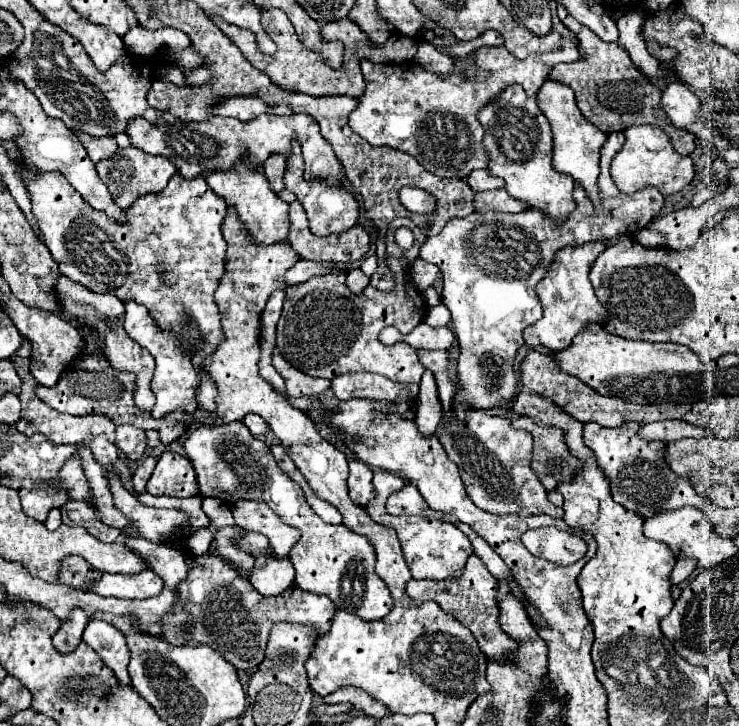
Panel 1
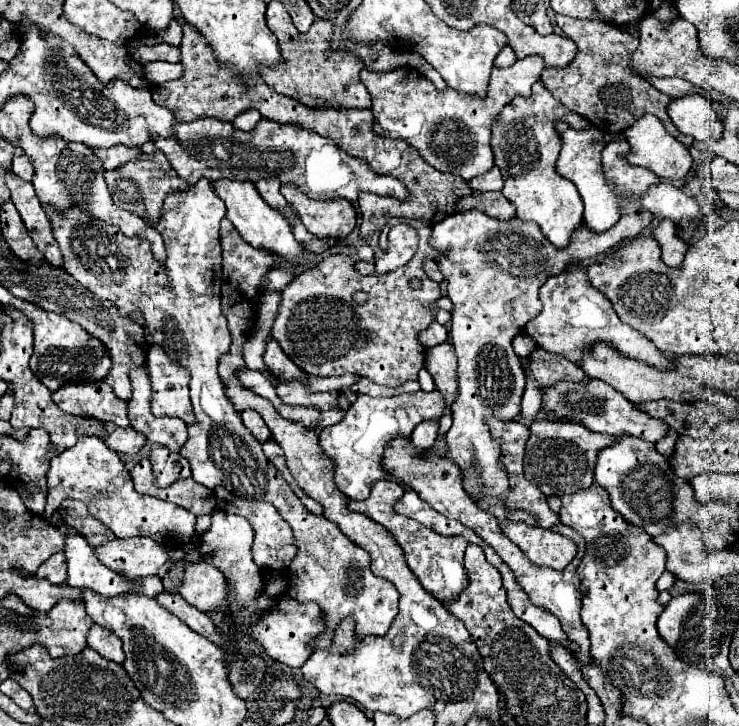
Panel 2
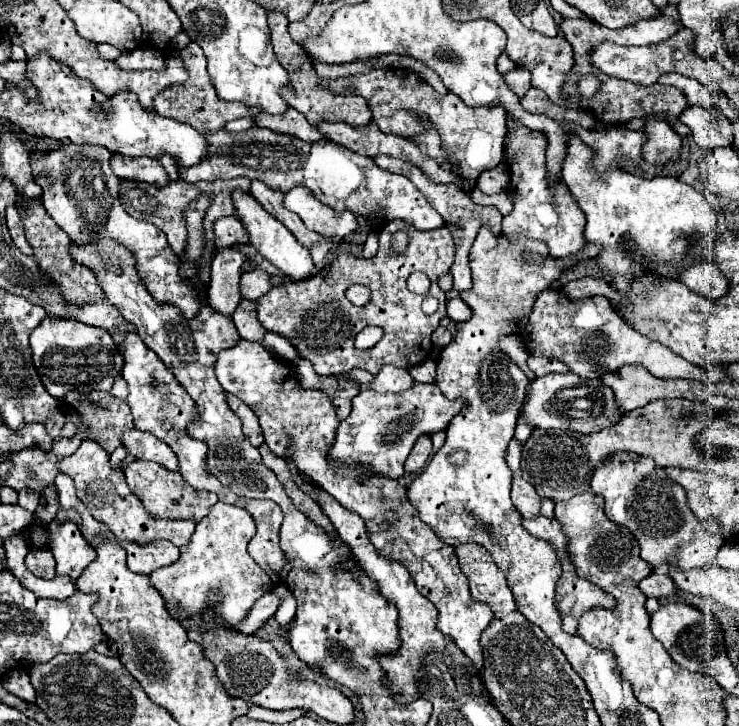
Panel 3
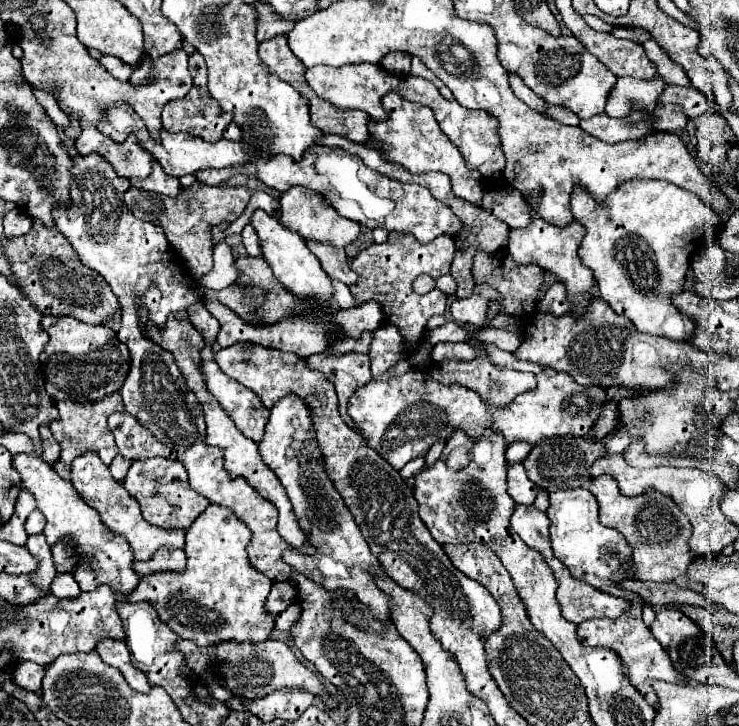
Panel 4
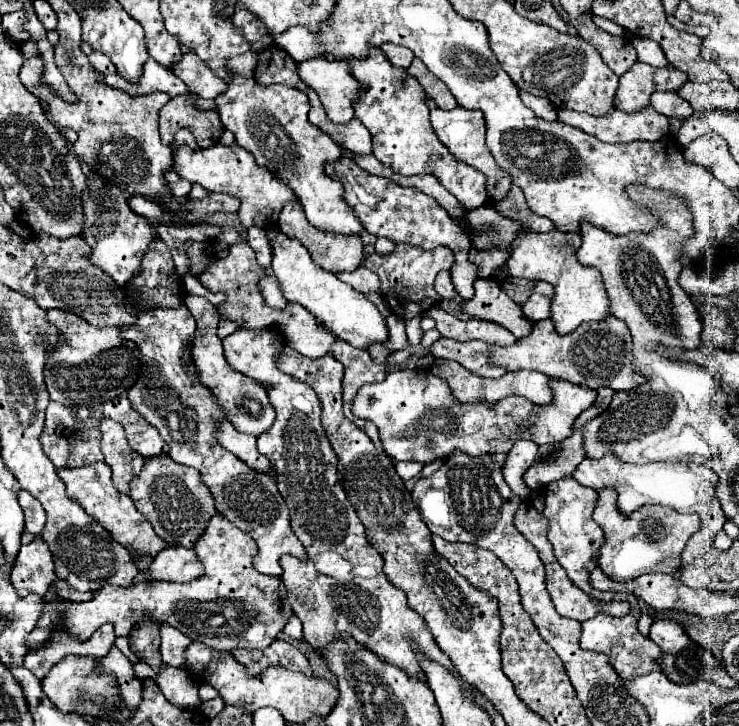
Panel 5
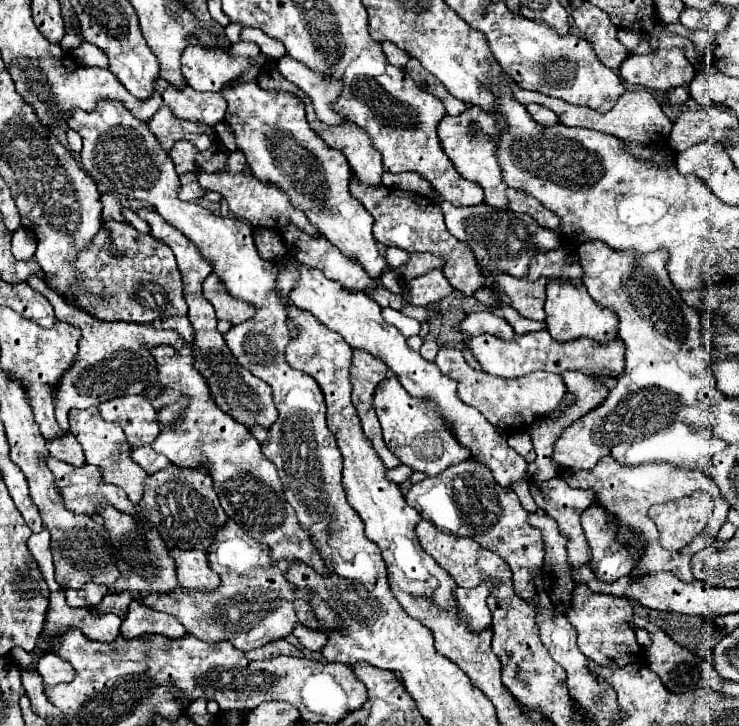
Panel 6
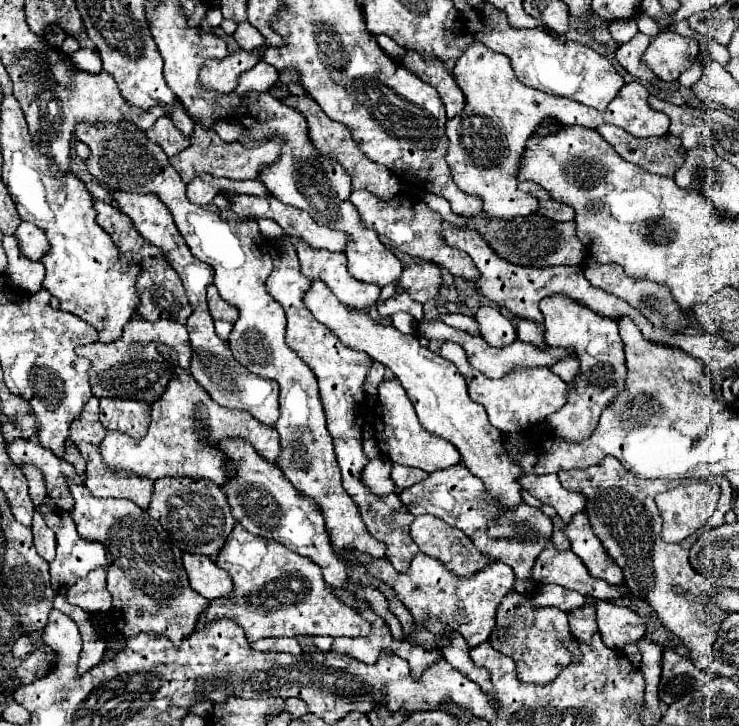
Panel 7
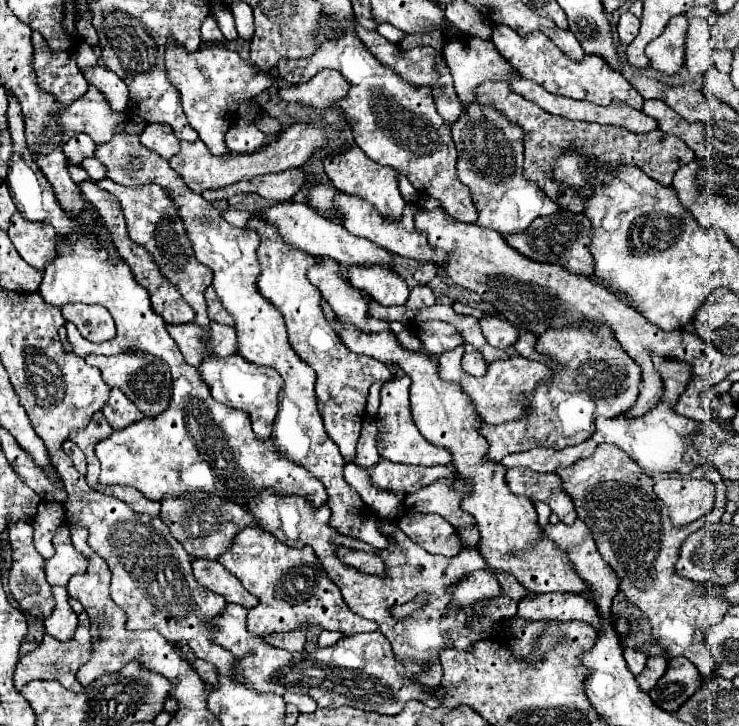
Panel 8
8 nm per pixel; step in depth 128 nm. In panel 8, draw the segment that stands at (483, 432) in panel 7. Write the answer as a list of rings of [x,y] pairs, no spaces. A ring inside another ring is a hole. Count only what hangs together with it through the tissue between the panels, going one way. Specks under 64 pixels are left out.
[[[322,302],[322,310],[328,322],[336,328],[338,336],[356,354],[366,354],[374,356],[376,360],[384,364],[398,364],[410,378],[410,408],[412,408],[412,418],[422,432],[422,436],[432,442],[434,446],[446,448],[452,454],[452,466],[454,472],[464,480],[464,486],[470,488],[464,498],[460,508],[470,514],[480,530],[480,540],[478,540],[478,552],[486,560],[484,570],[476,570],[462,580],[454,582],[448,588],[448,594],[452,598],[452,606],[448,606],[448,612],[452,610],[462,610],[466,606],[472,606],[480,600],[490,600],[498,598],[502,594],[502,586],[498,584],[498,572],[512,574],[528,594],[548,594],[548,592],[586,592],[586,584],[574,574],[570,568],[570,560],[562,556],[550,540],[546,540],[546,534],[538,528],[536,524],[536,510],[534,504],[524,498],[516,496],[508,490],[504,482],[504,466],[498,462],[486,462],[484,454],[488,450],[488,442],[478,434],[480,426],[480,416],[474,410],[474,404],[470,398],[460,390],[460,386],[444,382],[438,378],[438,360],[424,354],[424,352],[408,352],[404,350],[396,336],[392,332],[380,332],[380,334],[364,334],[354,330],[352,326],[338,324],[334,318],[330,306]]]

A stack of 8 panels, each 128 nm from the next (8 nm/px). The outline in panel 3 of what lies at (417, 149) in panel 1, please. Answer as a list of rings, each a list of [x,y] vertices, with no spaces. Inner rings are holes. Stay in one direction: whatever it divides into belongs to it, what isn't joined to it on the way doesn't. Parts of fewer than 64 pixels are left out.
[[[516,68],[516,70],[508,72],[504,76],[504,80],[510,86],[510,90],[519,94],[520,97],[524,97],[531,87],[531,74],[528,70],[522,70],[522,68]],[[370,70],[364,74],[350,74],[340,78],[324,78],[318,76],[322,88],[334,94],[356,94],[362,96],[370,110],[372,122],[384,134],[396,134],[402,138],[410,138],[416,134],[416,112],[424,112],[436,126],[446,144],[446,150],[460,164],[460,172],[464,178],[476,180],[484,170],[498,166],[504,160],[504,140],[508,134],[506,112],[502,106],[484,106],[470,108],[456,94],[438,94],[430,84],[420,80],[410,70]]]

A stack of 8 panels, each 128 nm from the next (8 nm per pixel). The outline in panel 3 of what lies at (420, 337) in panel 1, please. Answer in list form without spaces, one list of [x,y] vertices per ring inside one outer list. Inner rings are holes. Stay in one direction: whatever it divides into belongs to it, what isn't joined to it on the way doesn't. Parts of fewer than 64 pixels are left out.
[[[438,326],[438,328],[434,330],[434,334],[432,334],[432,342],[434,342],[434,346],[438,346],[438,348],[448,346],[452,340],[454,340],[452,332],[450,332],[448,328],[444,328],[444,326]]]

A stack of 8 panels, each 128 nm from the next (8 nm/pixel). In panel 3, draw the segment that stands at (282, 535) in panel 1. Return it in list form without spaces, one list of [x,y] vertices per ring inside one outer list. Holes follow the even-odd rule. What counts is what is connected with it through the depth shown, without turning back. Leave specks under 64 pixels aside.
[[[128,332],[124,336],[122,346],[124,346],[124,362],[126,362],[122,368],[122,378],[128,382],[130,392],[126,402],[130,404],[134,426],[138,430],[150,432],[152,436],[166,442],[174,450],[180,462],[180,474],[186,480],[186,484],[190,484],[194,490],[210,490],[218,494],[220,500],[230,502],[230,492],[226,490],[226,486],[220,484],[216,476],[210,476],[210,470],[206,468],[206,456],[208,456],[206,444],[194,440],[188,434],[188,426],[198,418],[194,400],[184,392],[184,388],[178,384],[170,368],[166,368],[166,364],[158,360],[158,354],[146,348],[146,344],[138,338],[136,332]],[[234,498],[236,506],[244,508],[250,512],[250,516],[256,522],[256,534],[248,544],[248,554],[256,560],[258,566],[262,566],[272,582],[284,584],[288,572],[290,572],[290,562],[282,554],[278,546],[278,530],[282,524],[282,510],[278,504],[270,500],[250,500],[250,498]]]

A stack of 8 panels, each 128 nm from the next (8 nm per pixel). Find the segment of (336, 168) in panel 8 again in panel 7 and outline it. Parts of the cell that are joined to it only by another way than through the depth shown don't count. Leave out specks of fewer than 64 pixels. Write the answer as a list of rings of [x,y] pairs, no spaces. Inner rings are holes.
[[[290,94],[290,96],[286,96],[282,102],[284,102],[286,106],[290,106],[290,108],[302,112],[302,116],[304,116],[306,122],[308,122],[308,134],[310,134],[310,140],[312,140],[314,148],[316,148],[324,158],[334,160],[334,162],[342,164],[342,168],[346,168],[348,176],[352,178],[352,188],[354,188],[354,190],[366,190],[366,192],[378,196],[380,200],[390,200],[390,198],[400,190],[400,180],[398,180],[388,168],[382,168],[380,164],[370,162],[370,160],[362,154],[362,150],[358,148],[358,144],[352,140],[350,130],[344,128],[342,124],[330,120],[330,118],[322,112],[322,108],[316,104],[316,100],[314,100],[312,96],[294,96],[294,94]]]

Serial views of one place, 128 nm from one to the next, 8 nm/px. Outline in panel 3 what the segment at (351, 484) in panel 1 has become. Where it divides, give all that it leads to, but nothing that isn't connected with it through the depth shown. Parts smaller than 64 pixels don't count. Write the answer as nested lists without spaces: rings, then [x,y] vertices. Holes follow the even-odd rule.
[[[414,382],[406,392],[374,392],[372,388],[360,390],[352,400],[352,412],[340,422],[336,442],[330,450],[330,462],[368,464],[374,472],[388,478],[400,478],[404,474],[404,462],[414,448],[416,440],[424,434],[446,430],[450,416],[456,416],[466,402],[462,398],[448,400],[440,388],[432,384]]]

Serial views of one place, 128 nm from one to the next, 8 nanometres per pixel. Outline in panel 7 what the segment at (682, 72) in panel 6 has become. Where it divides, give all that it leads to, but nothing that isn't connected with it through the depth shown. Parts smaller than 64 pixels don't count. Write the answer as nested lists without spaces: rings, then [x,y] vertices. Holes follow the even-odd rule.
[[[660,32],[644,52],[642,60],[660,80],[676,80],[698,56],[698,42],[676,32]]]

